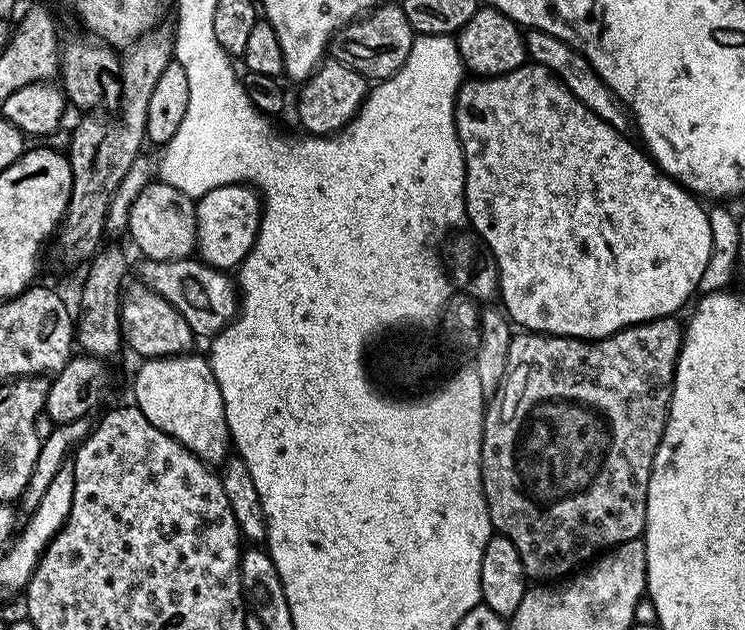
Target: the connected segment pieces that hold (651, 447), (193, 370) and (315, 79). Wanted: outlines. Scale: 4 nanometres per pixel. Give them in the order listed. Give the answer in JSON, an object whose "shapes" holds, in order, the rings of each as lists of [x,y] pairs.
{"shapes":[[[[663,316],[657,320],[647,320],[645,324],[631,324],[630,327],[615,332],[613,336],[604,336],[600,340],[580,340],[577,336],[550,336],[546,332],[527,330],[517,331],[513,335],[508,351],[508,370],[498,392],[500,405],[489,403],[484,414],[480,469],[482,490],[492,527],[499,535],[514,542],[514,546],[518,549],[518,558],[522,558],[524,572],[533,581],[552,582],[557,578],[567,577],[585,562],[599,557],[616,545],[643,537],[652,463],[668,421],[672,383],[678,354],[684,341],[685,325],[681,321],[679,324],[678,321],[676,316]]],[[[203,355],[158,356],[148,358],[132,380],[134,406],[162,434],[174,438],[190,450],[202,463],[209,466],[223,465],[230,450],[230,437],[222,390],[214,378],[211,366]]],[[[328,58],[320,67],[299,85],[300,97],[296,100],[296,116],[305,133],[314,136],[330,136],[347,126],[356,112],[364,104],[370,91],[368,77],[358,74],[358,70],[350,70],[341,60]]]]}

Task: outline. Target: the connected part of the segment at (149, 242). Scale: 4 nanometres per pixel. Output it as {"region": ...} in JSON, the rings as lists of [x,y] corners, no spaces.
{"region":[[[153,182],[145,186],[128,207],[128,231],[145,260],[186,260],[196,250],[196,205],[193,197],[174,186]]]}

